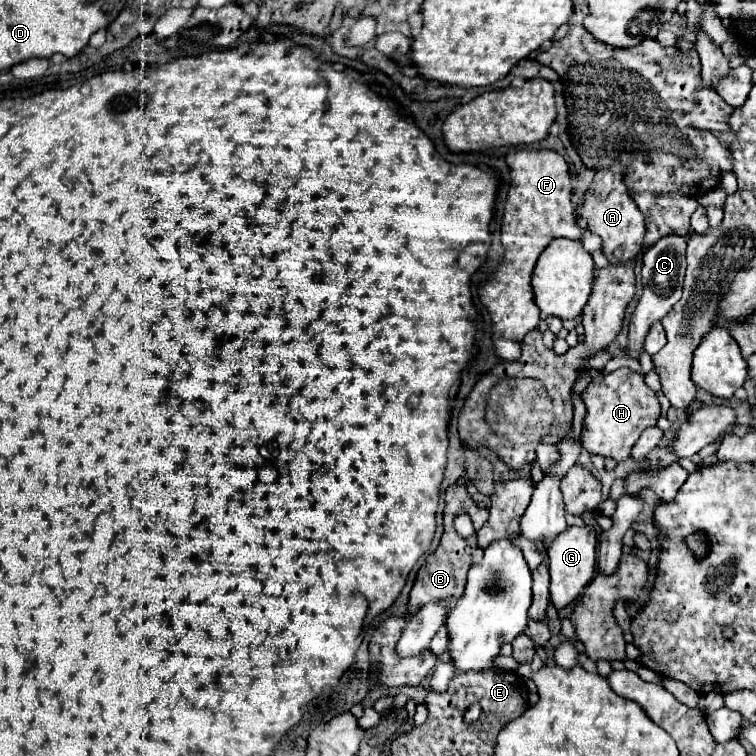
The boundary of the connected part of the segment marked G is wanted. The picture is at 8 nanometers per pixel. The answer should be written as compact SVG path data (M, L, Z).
M589 525L583 527L569 527L567 533L561 533L549 545L549 573L551 573L551 603L557 609L569 605L583 589L591 583L597 569L597 531Z

